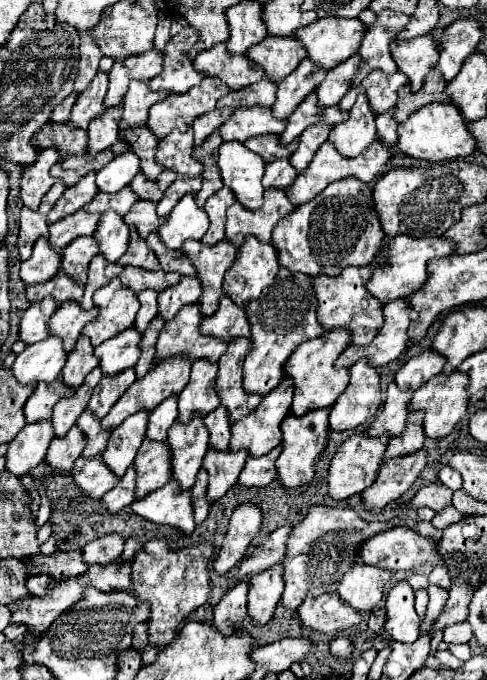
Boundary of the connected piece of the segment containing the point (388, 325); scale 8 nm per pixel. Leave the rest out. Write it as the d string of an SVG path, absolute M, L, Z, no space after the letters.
M404 299L386 303L382 307L382 315L384 315L382 331L378 331L372 343L366 347L346 347L342 355L336 359L334 367L338 369L350 367L360 359L366 359L368 363L372 363L372 367L382 367L398 359L408 349L410 339L408 339L406 327L410 325L410 321L418 319L418 315L410 311Z

